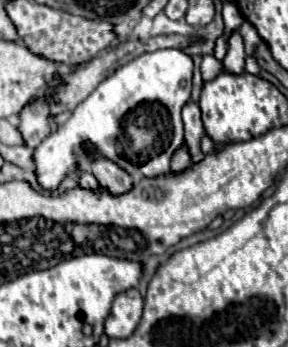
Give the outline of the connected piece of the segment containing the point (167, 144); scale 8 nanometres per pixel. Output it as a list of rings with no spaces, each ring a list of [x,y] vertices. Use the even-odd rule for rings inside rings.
[[[158,49],[136,57],[132,63],[120,67],[112,77],[104,79],[98,89],[74,109],[72,117],[36,147],[34,161],[40,185],[44,189],[56,189],[66,175],[76,171],[76,165],[86,165],[88,155],[82,149],[82,143],[92,143],[100,155],[124,167],[134,179],[140,175],[162,175],[164,171],[170,171],[170,157],[184,143],[180,111],[190,99],[192,69],[192,57],[182,49]],[[140,105],[150,107],[150,117],[148,123],[144,121],[144,129],[148,129],[148,133],[156,129],[156,133],[152,139],[144,139],[144,145],[132,147],[122,139],[124,117]]]

